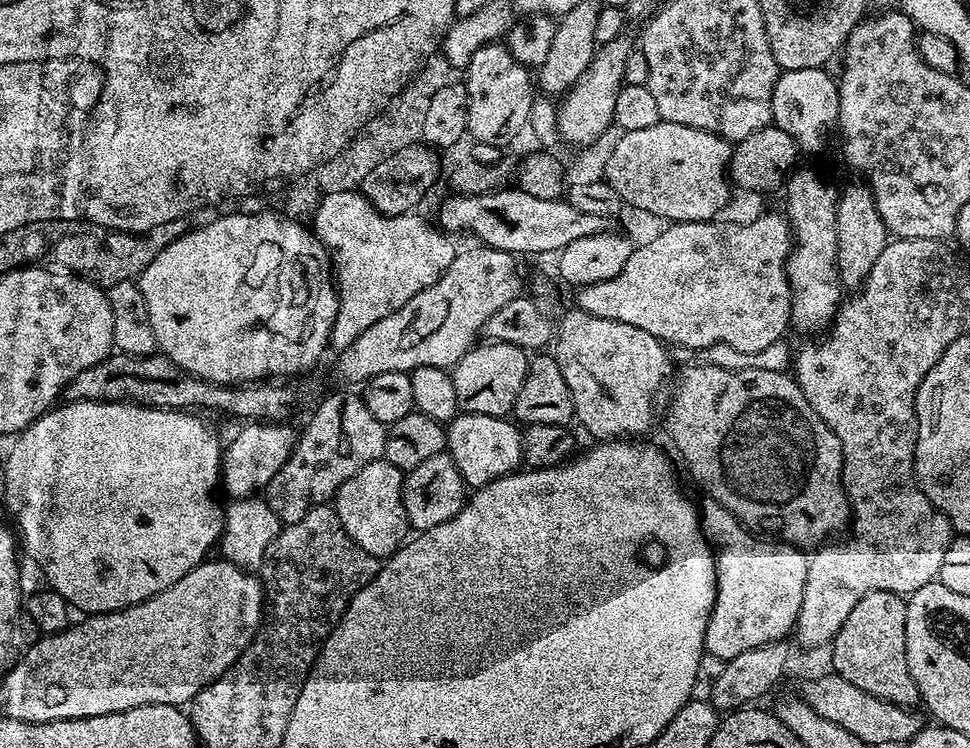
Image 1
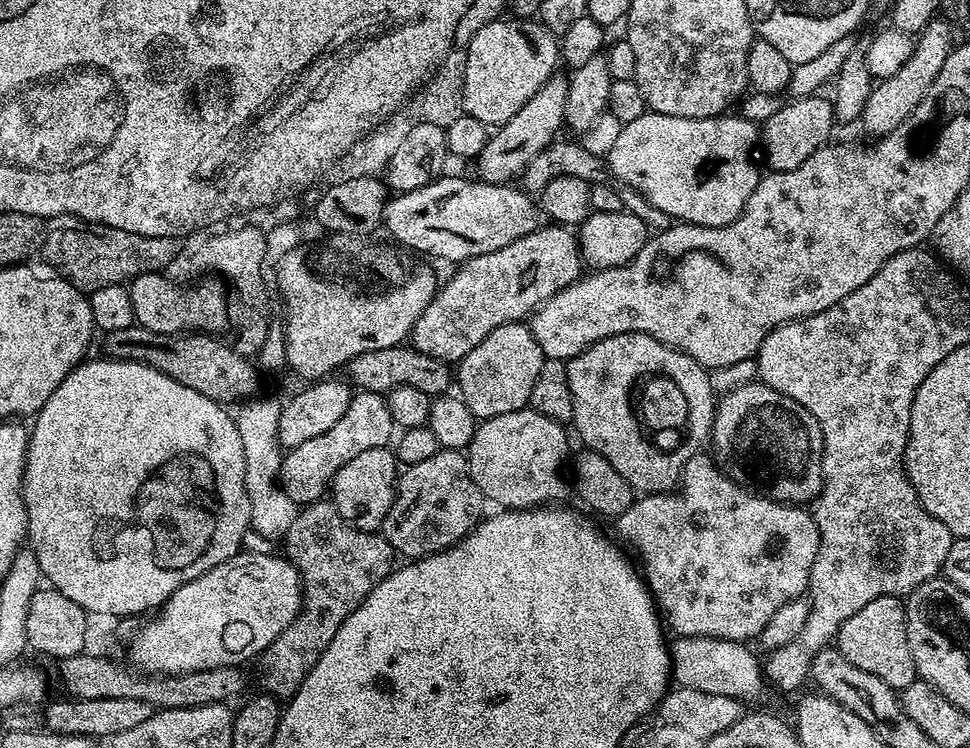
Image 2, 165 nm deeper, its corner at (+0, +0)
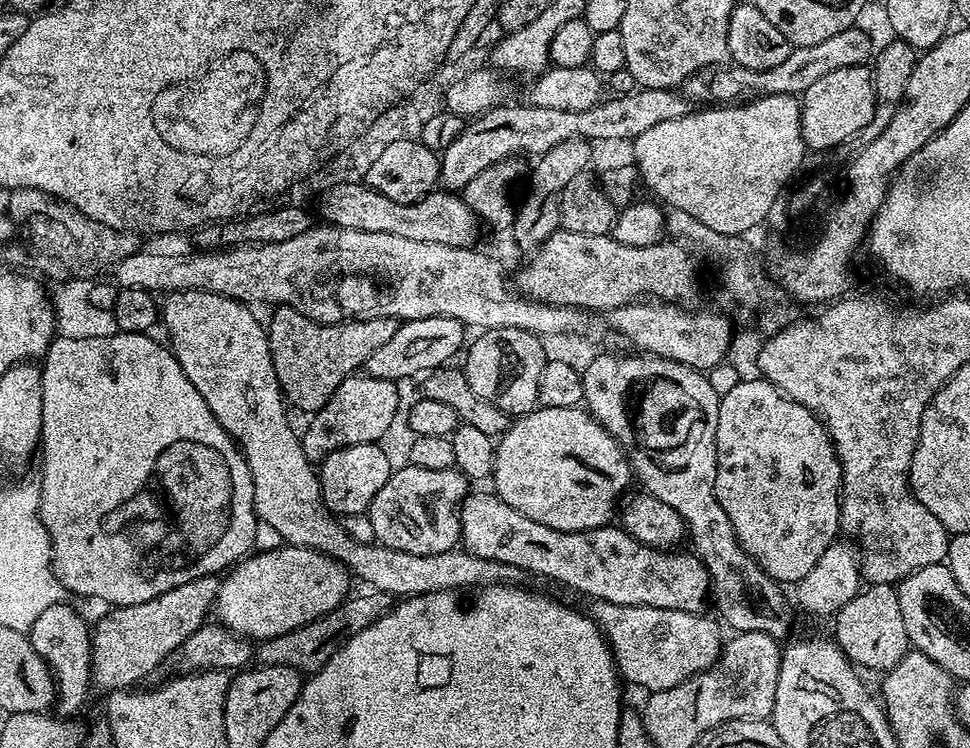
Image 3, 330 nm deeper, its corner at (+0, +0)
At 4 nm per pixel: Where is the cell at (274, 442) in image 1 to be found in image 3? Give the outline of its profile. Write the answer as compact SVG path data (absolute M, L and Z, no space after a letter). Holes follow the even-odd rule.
M445 316L418 318L397 323L394 335L383 346L378 346L378 350L374 350L370 358L366 358L363 371L374 378L397 382L408 380L411 376L419 377L421 374L427 374L433 368L445 367L451 361L448 359L456 351L459 353L465 347L464 332L466 333L466 325L458 322L458 318Z

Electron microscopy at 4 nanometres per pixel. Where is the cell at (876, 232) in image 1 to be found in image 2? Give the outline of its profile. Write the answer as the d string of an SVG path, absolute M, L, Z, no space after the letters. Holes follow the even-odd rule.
M941 18L929 21L924 30L915 37L912 54L906 66L902 66L898 74L890 74L890 78L879 81L866 100L865 110L861 113L859 123L864 124L865 130L870 134L869 137L879 138L890 130L898 130L898 126L902 126L902 122L910 118L918 102L922 102L922 98L930 90L934 78L938 78L938 70L942 70L942 65L952 53L953 47L951 26Z

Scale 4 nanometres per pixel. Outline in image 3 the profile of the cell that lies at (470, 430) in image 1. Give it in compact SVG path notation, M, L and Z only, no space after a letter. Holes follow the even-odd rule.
M537 407L524 416L515 417L494 447L496 457L490 484L495 495L506 502L506 506L514 506L518 514L526 514L526 518L542 522L542 526L550 526L550 530L581 532L611 525L618 512L618 501L629 491L628 483L634 480L632 465L620 443L583 407Z

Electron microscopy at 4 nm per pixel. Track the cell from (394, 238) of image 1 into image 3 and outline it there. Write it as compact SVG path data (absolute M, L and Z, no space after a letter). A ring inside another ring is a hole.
M277 307L272 316L272 321L267 321L266 331L268 345L272 355L272 365L280 383L280 391L287 403L296 408L301 408L305 414L317 412L338 390L338 386L346 377L353 375L357 370L363 369L366 358L383 346L394 335L397 321L390 316L374 318L373 320L349 320L342 324L319 324L306 318L301 312L292 308Z

